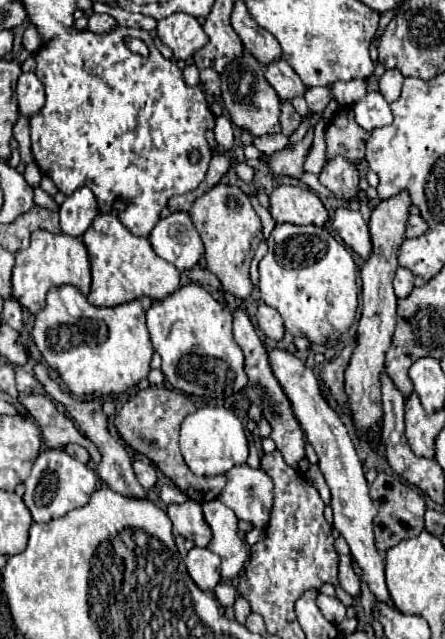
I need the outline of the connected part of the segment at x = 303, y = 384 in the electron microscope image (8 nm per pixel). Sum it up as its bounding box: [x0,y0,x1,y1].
[268,348,394,606]

